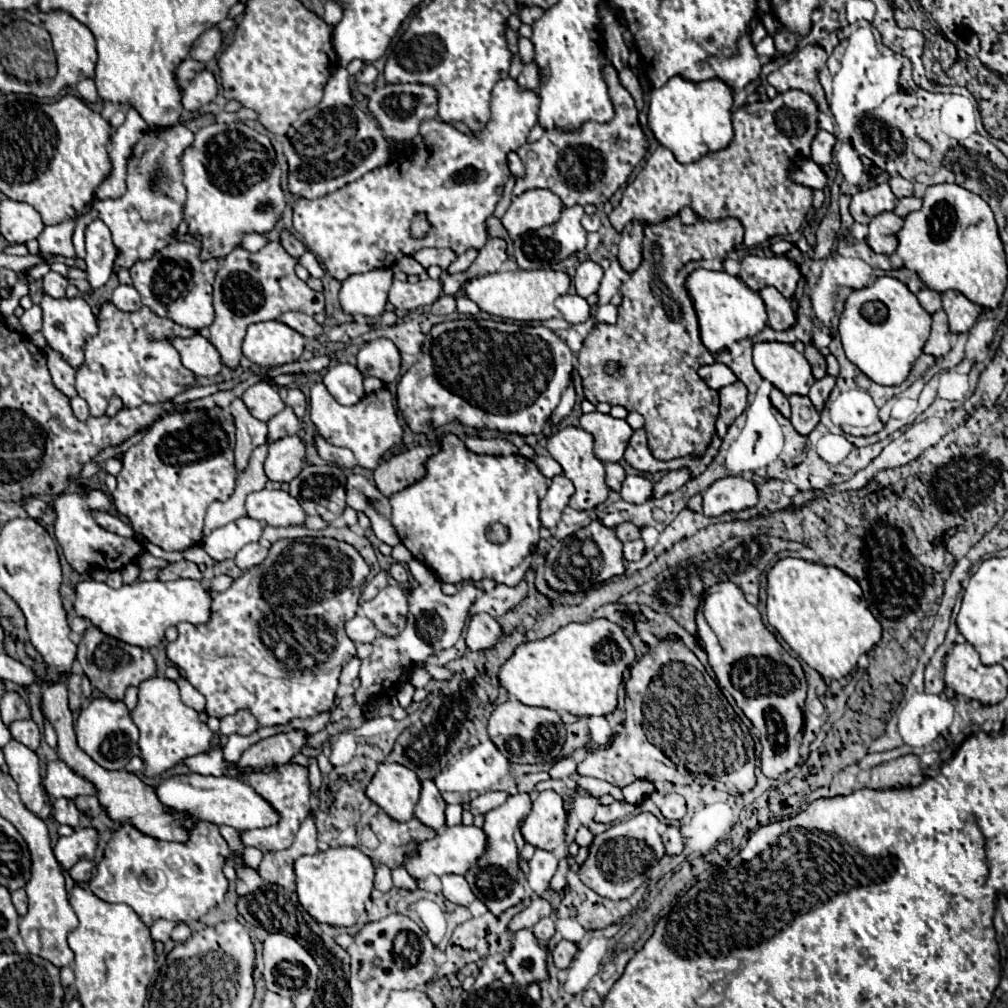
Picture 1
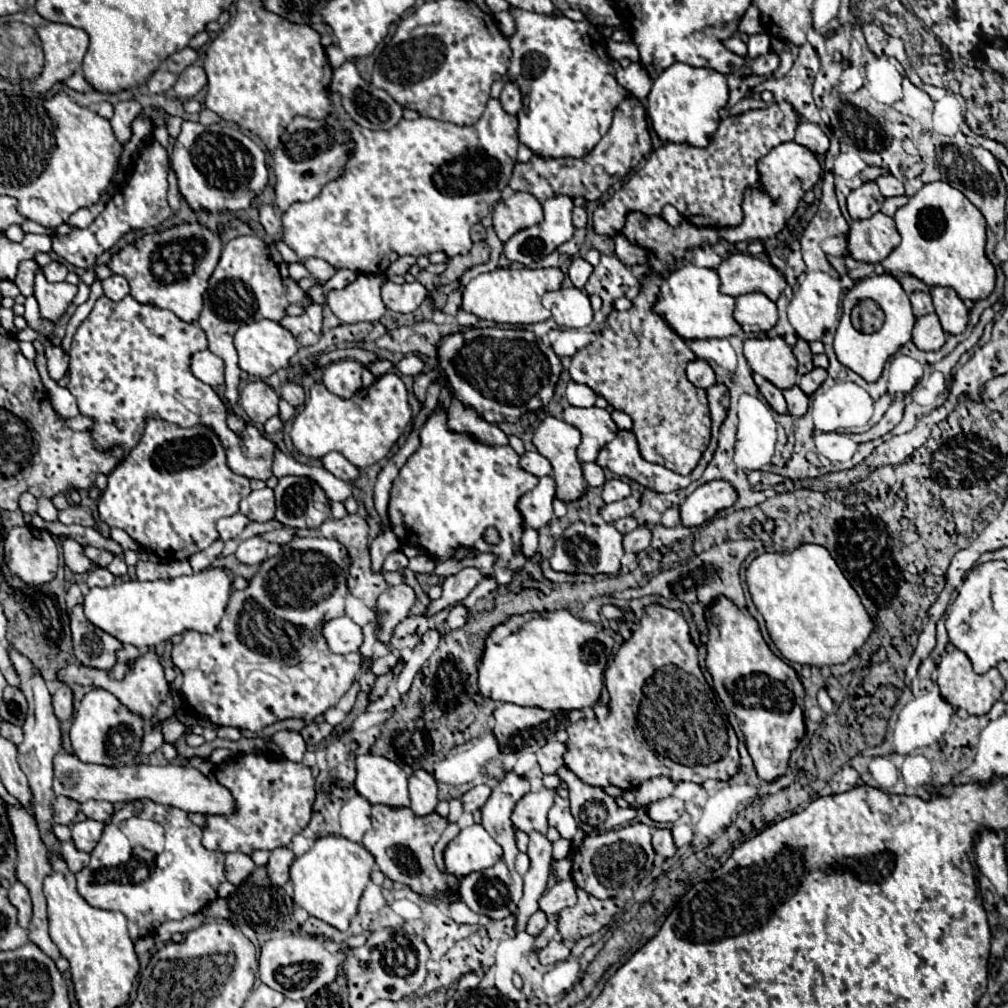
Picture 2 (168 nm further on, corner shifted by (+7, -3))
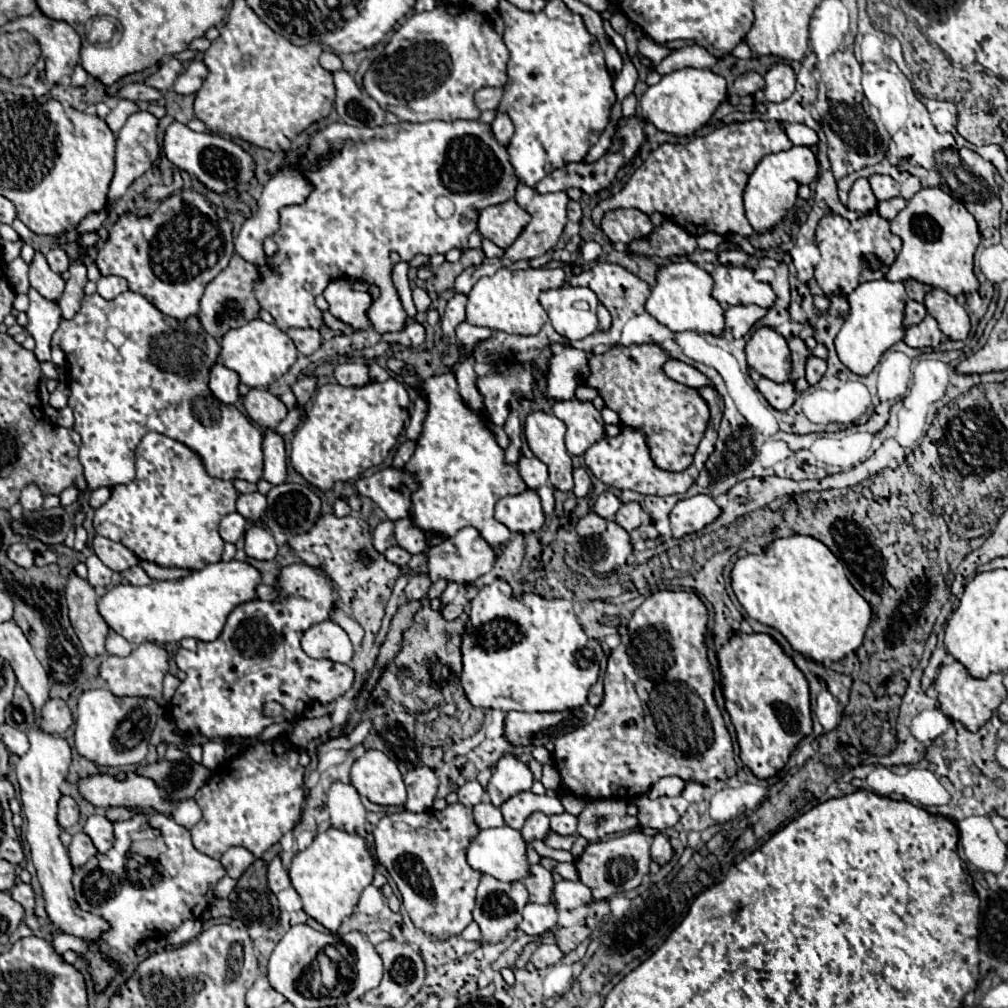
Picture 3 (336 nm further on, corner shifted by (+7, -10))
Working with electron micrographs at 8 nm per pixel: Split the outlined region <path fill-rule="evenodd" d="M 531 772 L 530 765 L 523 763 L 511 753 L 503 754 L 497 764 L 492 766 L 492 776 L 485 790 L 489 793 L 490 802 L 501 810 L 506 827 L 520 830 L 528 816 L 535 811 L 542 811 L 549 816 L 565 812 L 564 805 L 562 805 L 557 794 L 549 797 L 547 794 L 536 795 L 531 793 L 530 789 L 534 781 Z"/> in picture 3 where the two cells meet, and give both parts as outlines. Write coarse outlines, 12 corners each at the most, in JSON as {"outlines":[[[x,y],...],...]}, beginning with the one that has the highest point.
{"outlines":[[[505,753],[485,790],[499,808],[533,786],[530,765]],[[520,791],[499,807],[506,827],[520,830],[532,812],[565,812],[556,795]]]}

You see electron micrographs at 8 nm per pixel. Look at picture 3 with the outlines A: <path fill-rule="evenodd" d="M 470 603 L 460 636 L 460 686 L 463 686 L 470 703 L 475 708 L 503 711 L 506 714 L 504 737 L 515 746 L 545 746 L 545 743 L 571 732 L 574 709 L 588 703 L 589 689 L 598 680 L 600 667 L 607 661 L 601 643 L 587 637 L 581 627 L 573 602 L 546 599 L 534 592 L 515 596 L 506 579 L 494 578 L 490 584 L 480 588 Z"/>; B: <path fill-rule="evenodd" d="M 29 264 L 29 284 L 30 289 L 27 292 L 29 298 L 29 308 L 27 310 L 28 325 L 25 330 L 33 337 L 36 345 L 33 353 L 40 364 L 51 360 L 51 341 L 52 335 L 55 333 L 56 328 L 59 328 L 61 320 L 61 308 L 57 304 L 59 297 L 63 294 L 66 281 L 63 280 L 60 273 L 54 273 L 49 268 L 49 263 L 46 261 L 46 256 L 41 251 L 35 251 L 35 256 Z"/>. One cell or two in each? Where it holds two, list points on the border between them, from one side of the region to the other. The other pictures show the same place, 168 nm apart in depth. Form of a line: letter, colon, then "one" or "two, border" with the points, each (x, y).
A: two, border (572, 711), (566, 709), (564, 711), (541, 712), (512, 709), (505, 713)
B: two, border (30, 287), (32, 286), (43, 296), (55, 302)

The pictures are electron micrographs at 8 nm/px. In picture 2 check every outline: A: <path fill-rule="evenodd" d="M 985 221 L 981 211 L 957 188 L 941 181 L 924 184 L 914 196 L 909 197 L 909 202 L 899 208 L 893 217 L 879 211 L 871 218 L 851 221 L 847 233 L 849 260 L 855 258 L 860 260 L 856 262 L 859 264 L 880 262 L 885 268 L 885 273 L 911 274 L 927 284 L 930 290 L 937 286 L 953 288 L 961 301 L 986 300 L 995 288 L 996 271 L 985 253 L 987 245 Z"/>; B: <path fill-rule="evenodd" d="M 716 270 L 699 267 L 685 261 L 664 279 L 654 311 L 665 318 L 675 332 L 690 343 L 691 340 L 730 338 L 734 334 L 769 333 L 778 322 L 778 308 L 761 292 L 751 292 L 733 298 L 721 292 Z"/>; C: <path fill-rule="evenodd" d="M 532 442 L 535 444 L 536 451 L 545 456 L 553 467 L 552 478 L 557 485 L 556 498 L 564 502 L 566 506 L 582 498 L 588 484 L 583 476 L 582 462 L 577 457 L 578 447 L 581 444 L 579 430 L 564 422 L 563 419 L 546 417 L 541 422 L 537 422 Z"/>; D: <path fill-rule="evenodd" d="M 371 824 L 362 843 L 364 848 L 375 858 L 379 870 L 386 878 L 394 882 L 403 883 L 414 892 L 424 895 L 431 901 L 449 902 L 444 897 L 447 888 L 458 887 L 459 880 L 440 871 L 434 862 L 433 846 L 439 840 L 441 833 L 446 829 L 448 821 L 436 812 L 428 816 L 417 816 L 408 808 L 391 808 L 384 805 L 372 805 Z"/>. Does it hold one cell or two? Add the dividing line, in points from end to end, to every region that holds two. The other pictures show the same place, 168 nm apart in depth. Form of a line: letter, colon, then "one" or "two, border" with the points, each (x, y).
A: two, border (892, 217), (899, 235), (899, 242), (880, 262)
B: two, border (735, 298), (733, 317), (742, 331)
C: one
D: one

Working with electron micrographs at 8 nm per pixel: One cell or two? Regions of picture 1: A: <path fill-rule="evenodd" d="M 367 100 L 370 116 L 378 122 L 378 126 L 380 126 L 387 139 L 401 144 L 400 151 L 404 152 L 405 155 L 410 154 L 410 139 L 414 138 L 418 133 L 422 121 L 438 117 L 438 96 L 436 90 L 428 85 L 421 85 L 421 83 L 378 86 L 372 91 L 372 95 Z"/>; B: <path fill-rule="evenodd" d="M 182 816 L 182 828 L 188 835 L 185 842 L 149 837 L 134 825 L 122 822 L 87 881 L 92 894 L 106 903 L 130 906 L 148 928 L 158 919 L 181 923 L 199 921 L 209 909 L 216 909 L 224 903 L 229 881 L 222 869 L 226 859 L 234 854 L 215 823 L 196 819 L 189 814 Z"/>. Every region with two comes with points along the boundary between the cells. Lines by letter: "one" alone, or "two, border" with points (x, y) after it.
A: one
B: one

